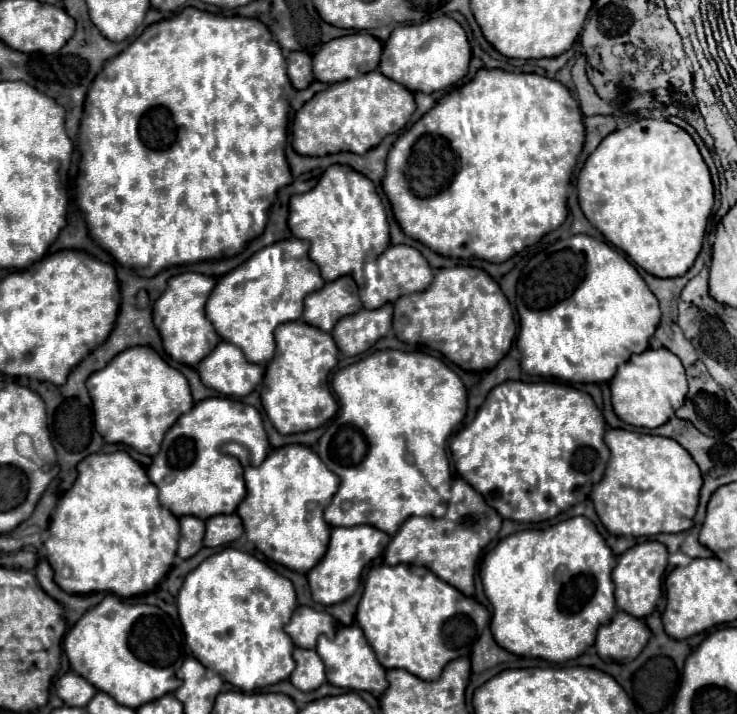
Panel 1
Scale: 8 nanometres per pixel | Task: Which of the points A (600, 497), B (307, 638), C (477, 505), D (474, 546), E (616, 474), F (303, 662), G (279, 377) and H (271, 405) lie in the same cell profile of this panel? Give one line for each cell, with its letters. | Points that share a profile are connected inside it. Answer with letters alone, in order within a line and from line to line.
A E
B
C D
F
G H

